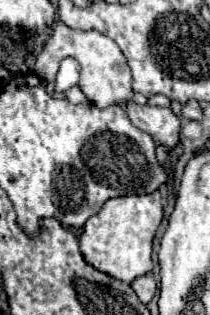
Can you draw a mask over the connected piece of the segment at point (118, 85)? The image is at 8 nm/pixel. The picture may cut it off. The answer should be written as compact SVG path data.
M55 20L53 24L53 34L49 36L49 40L43 46L43 52L37 56L37 64L35 64L35 74L45 80L45 82L53 82L57 76L57 68L59 62L63 58L75 58L81 64L81 80L79 80L79 88L83 90L83 94L99 108L107 108L111 104L125 104L127 100L133 98L133 90L131 90L131 72L127 66L125 56L121 54L119 46L107 38L105 34L97 32L97 30L85 30L85 32L77 32L73 28L69 28L65 22Z

